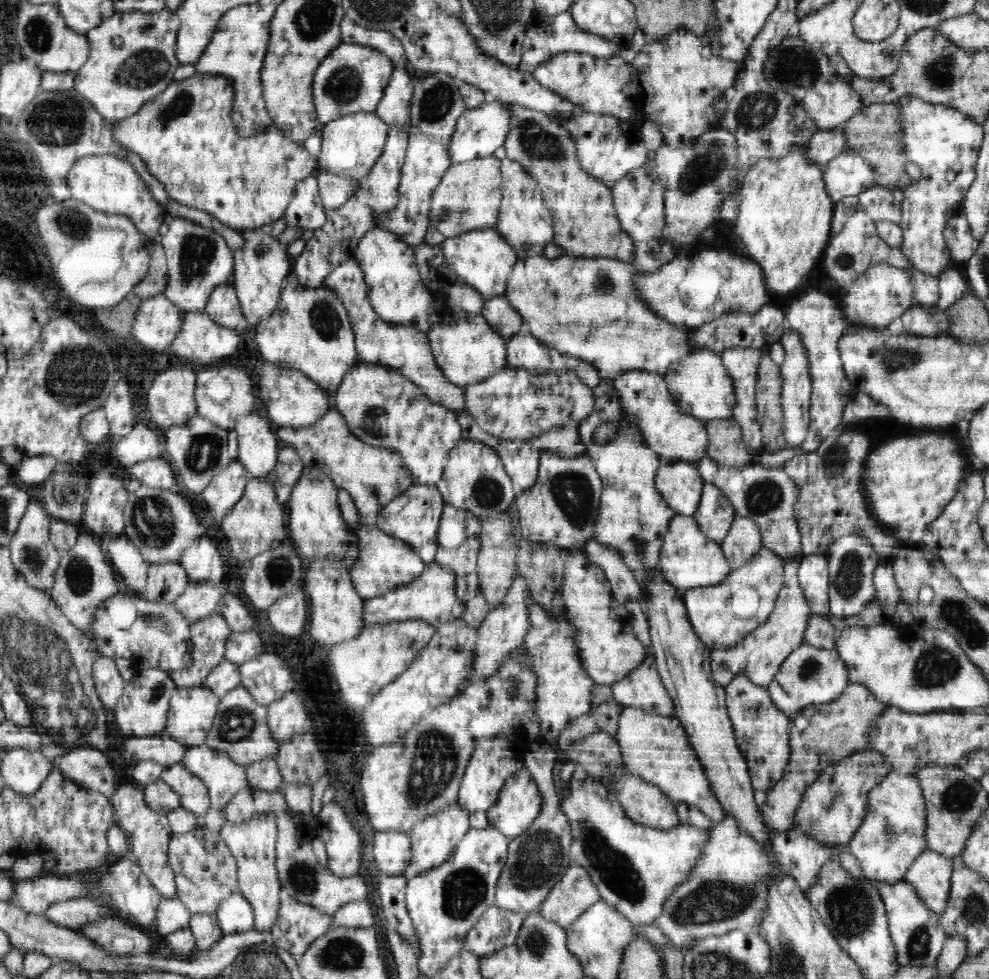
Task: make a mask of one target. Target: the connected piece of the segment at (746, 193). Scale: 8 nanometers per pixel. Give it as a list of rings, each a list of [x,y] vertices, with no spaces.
[[[797,145],[786,152],[784,156],[780,156],[780,158],[760,158],[760,160],[758,160],[754,166],[750,166],[748,172],[742,176],[741,189],[739,190],[740,202],[738,215],[734,220],[736,223],[736,234],[740,236],[740,244],[742,244],[744,254],[748,254],[754,262],[762,267],[764,283],[768,286],[768,290],[774,292],[774,294],[788,294],[788,292],[792,292],[790,288],[798,288],[800,282],[802,282],[802,278],[806,276],[806,272],[812,270],[812,266],[814,266],[816,262],[821,262],[823,252],[832,237],[831,222],[834,216],[835,203],[831,200],[831,196],[828,194],[823,180],[824,165],[810,161],[809,158],[807,158],[807,154],[805,154],[806,151],[808,151],[808,149],[806,149],[805,145]]]

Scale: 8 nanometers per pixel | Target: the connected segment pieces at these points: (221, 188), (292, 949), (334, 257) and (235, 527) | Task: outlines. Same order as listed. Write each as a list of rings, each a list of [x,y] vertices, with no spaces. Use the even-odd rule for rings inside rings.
[[[197,73],[191,78],[173,81],[164,92],[144,104],[134,116],[118,122],[114,138],[124,151],[134,152],[146,163],[150,174],[163,184],[176,202],[202,209],[225,226],[243,231],[272,225],[280,216],[284,216],[294,187],[310,176],[318,160],[306,151],[302,143],[285,138],[273,125],[260,136],[238,136],[231,118],[234,96],[232,81],[219,75]]]
[[[281,890],[279,897],[279,917],[270,936],[276,947],[284,948],[298,961],[310,944],[333,926],[333,915],[298,902],[285,890]]]
[[[361,197],[349,199],[338,209],[326,209],[326,222],[312,234],[312,238],[306,241],[303,251],[292,261],[291,269],[294,269],[294,275],[300,287],[311,289],[324,286],[327,273],[335,269],[342,261],[354,259],[358,241],[375,227],[373,211],[363,199]]]
[[[249,478],[242,498],[220,520],[220,526],[228,538],[233,559],[237,560],[238,564],[256,557],[258,553],[274,549],[290,539],[284,507],[277,500],[275,486],[266,478]]]

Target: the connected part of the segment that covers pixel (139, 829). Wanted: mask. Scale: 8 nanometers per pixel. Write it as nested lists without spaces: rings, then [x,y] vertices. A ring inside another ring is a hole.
[[[131,779],[119,784],[110,802],[114,804],[114,822],[128,838],[131,858],[140,865],[162,897],[175,896],[174,871],[169,863],[169,841],[173,833],[167,815],[148,807],[142,786],[136,785]]]

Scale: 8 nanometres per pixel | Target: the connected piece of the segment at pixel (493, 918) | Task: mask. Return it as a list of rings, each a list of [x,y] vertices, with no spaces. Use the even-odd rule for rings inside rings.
[[[489,906],[466,935],[464,949],[479,957],[493,955],[514,944],[523,922],[521,913]]]

